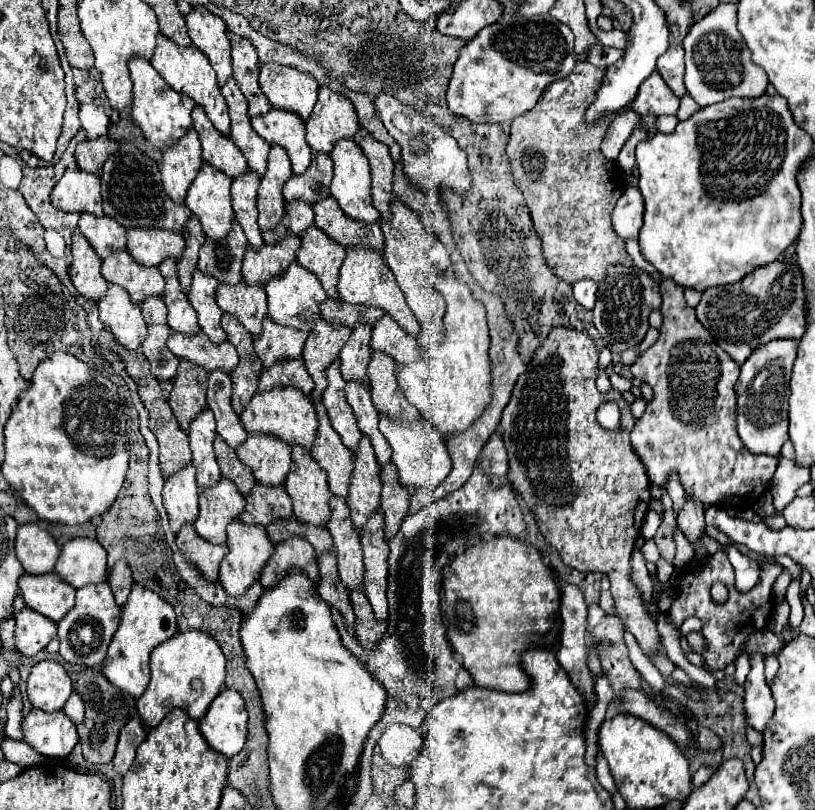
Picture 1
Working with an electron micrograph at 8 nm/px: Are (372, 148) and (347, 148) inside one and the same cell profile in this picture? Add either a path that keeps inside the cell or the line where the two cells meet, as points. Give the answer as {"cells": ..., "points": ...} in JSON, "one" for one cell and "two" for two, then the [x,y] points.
{"cells":"two","points":[[353,138],[368,159],[372,202],[381,212],[382,218]]}

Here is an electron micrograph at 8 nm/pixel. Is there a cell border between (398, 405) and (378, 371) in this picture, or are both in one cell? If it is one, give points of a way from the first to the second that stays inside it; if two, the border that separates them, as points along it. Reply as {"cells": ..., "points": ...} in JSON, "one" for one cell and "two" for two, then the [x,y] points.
{"cells":"one","points":[[381,393]]}

